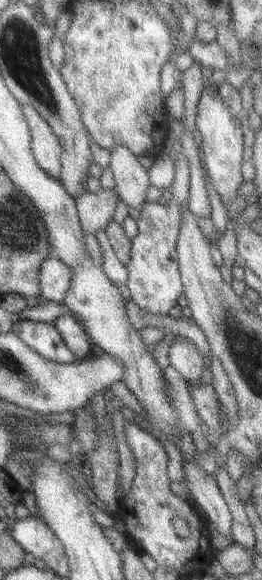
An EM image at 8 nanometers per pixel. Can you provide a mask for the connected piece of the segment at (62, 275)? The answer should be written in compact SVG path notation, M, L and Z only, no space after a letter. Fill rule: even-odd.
M48 255L39 269L39 294L35 298L27 299L28 308L38 304L41 297L48 302L63 304L70 280L70 268L57 257Z

